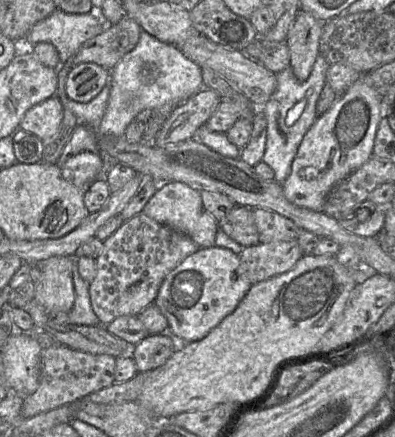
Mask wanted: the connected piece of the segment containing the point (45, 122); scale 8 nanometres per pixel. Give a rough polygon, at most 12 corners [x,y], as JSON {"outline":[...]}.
{"outline":[[54,95],[28,109],[19,129],[45,144],[64,107]]}

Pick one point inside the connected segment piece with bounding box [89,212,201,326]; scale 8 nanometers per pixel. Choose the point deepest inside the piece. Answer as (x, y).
(135, 259)

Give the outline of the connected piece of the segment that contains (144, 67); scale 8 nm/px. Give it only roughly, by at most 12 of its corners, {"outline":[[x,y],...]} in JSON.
{"outline":[[142,30],[110,72],[96,128],[125,137],[146,109],[197,94],[202,71],[175,45]]}

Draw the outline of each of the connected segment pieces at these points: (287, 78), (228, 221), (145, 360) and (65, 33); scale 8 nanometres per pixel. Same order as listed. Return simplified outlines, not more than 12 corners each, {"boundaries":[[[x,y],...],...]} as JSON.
{"boundaries":[[[328,61],[305,81],[290,66],[259,108],[267,121],[262,161],[281,185],[317,118]],[[236,206],[219,229],[243,248],[260,243],[252,208]],[[152,334],[131,346],[137,373],[165,364],[177,349],[171,334]],[[55,10],[28,32],[24,49],[49,42],[60,65],[107,25],[98,11]]]}

